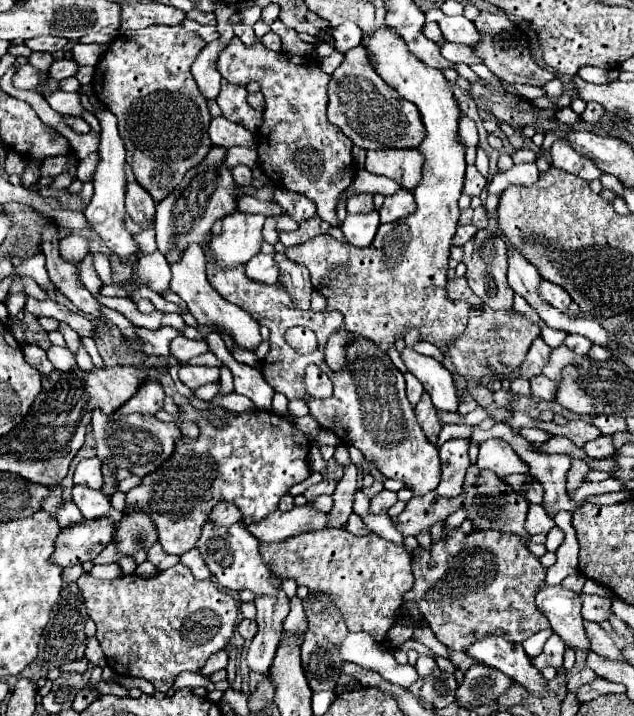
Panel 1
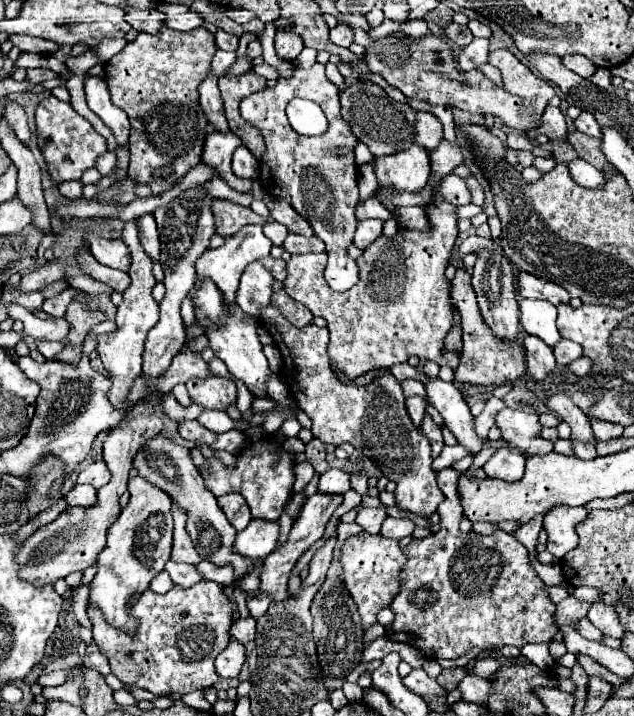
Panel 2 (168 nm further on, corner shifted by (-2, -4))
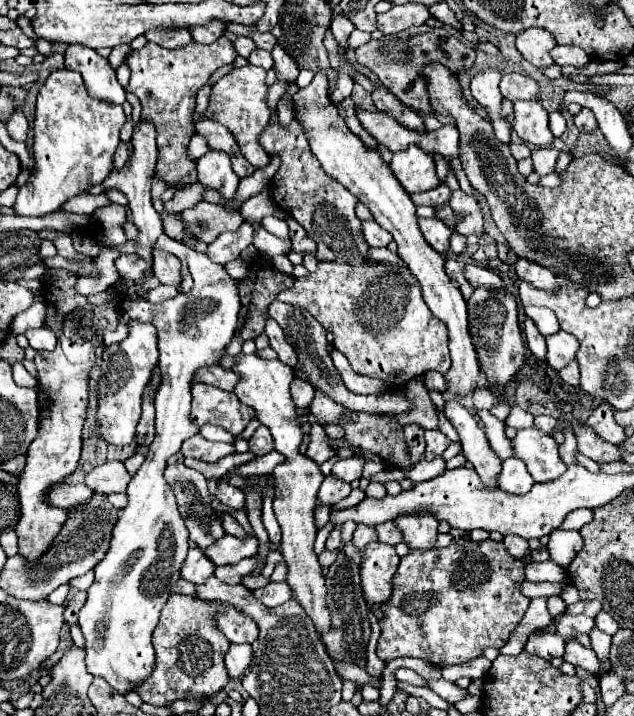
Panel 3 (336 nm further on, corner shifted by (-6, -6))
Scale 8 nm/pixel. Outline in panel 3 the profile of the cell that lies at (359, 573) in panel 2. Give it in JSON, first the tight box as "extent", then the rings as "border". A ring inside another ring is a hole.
{"extent":[361,542,399,604],"border":[[[373,542],[363,550],[361,586],[371,604],[383,604],[391,598],[391,580],[399,566],[395,546]]]}

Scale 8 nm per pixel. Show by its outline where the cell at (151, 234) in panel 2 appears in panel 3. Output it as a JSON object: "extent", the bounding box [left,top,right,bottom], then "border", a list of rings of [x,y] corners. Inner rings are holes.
{"extent":[153,252,181,286],"border":[[[153,252],[153,274],[159,278],[161,284],[181,286],[181,262],[167,252]]]}

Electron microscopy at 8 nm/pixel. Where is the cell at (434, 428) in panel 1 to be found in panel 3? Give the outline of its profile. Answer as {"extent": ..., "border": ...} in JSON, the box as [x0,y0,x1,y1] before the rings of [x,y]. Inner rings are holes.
{"extent":[425,430,449,460],"border":[[[425,430],[425,442],[427,442],[425,460],[433,460],[441,456],[443,450],[449,446],[449,438],[439,430]]]}

